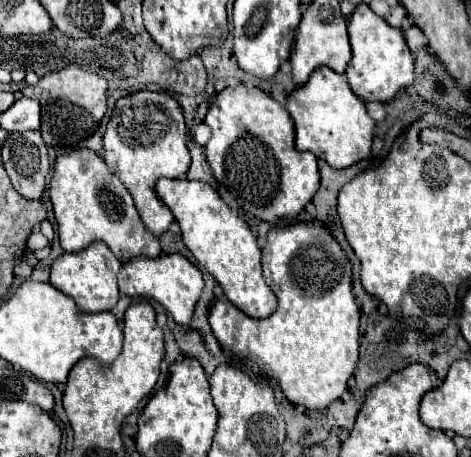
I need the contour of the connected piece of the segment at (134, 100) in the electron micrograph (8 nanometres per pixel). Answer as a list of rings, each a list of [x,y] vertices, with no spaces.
[[[141,90],[129,96],[123,96],[115,102],[113,114],[107,122],[107,130],[103,136],[105,162],[109,170],[119,176],[125,188],[131,192],[137,212],[145,226],[161,236],[167,232],[173,222],[171,210],[163,204],[163,200],[155,192],[155,182],[159,178],[181,178],[187,174],[191,156],[187,150],[187,126],[183,118],[183,110],[179,102],[165,92]]]

